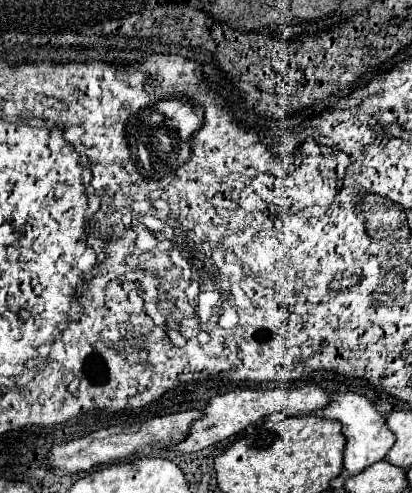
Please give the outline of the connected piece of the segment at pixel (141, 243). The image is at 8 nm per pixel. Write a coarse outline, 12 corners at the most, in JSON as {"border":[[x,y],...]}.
{"border":[[142,227],[133,249],[154,250],[157,239],[152,231]]}

